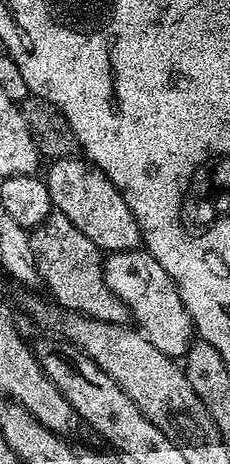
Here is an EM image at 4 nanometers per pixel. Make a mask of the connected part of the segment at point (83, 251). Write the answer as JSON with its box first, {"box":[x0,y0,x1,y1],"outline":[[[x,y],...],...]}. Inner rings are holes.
{"box":[30,211,127,325],"outline":[[[52,211],[30,233],[32,255],[36,255],[36,267],[41,277],[41,284],[50,288],[50,293],[63,305],[63,310],[71,313],[81,313],[84,317],[91,317],[97,321],[107,321],[113,325],[121,325],[127,320],[126,304],[119,297],[114,297],[106,282],[104,272],[104,253],[84,235],[68,219],[68,215]]]}

